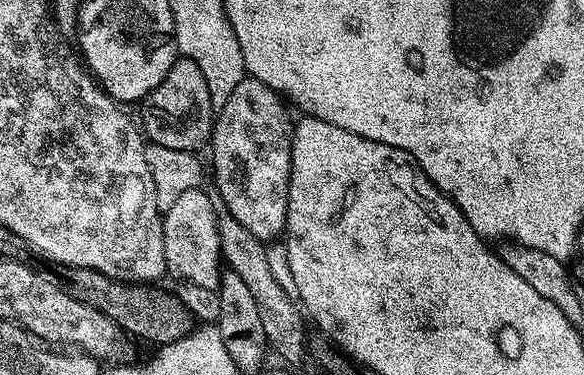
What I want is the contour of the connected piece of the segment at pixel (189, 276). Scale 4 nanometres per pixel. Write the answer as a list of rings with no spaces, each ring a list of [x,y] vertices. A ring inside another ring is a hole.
[[[200,187],[190,189],[190,193],[182,193],[182,197],[178,197],[178,201],[174,201],[174,205],[163,212],[166,265],[168,271],[176,274],[180,281],[199,287],[219,288],[222,254],[217,214],[212,204],[212,195]]]

